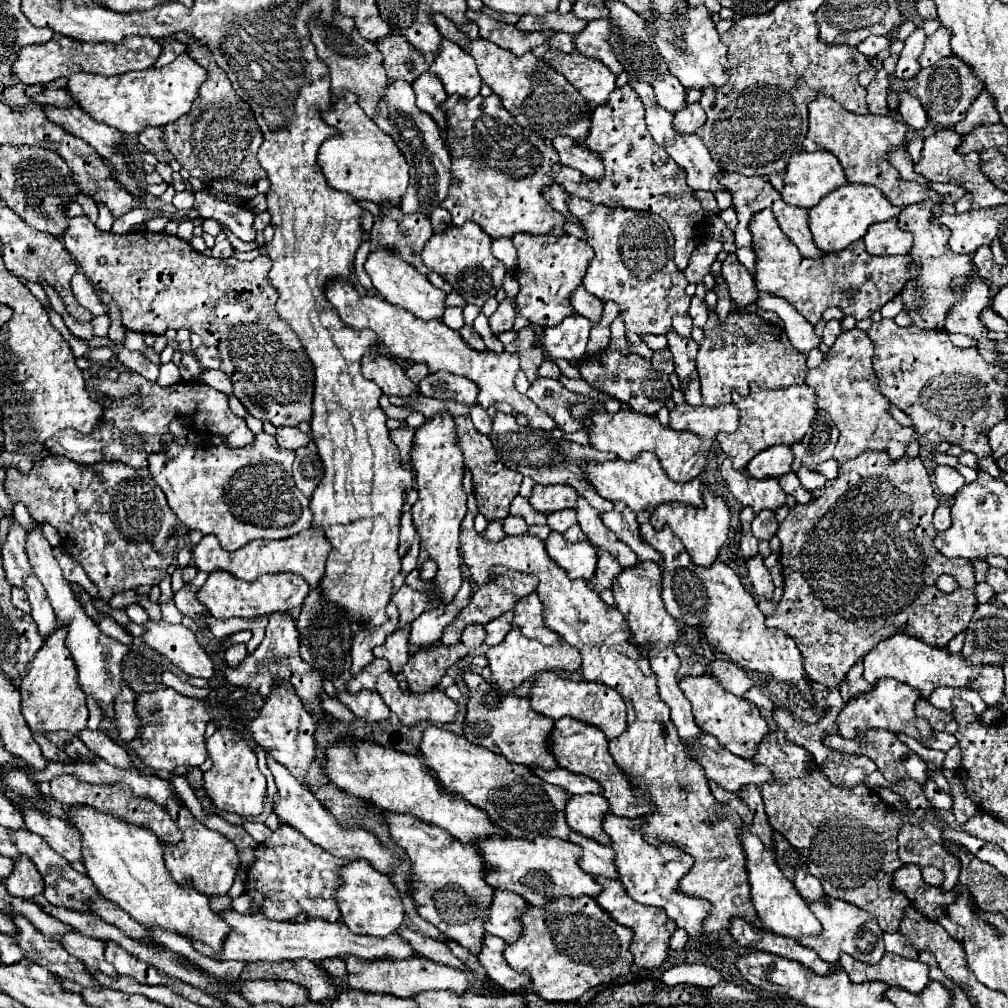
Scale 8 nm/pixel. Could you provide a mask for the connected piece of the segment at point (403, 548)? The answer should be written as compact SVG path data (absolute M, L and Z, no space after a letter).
M402 513L400 517L400 543L398 543L398 555L404 557L412 545L416 537L416 529L412 527L412 515L410 513Z

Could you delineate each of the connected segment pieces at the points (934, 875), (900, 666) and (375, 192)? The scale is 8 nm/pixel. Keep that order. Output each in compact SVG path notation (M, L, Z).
M922 869L922 875L924 875L924 881L931 886L941 886L944 881L944 875L940 869Z
M904 633L882 641L864 657L864 679L870 685L876 685L880 679L888 677L916 689L920 693L920 699L928 699L938 687L970 687L980 693L988 709L996 709L1000 699L1004 697L1002 667L980 667L974 663L966 663L966 659L962 659L960 655L950 655L948 649L926 645L924 641Z
M344 95L340 103L334 101L332 111L324 113L324 121L340 133L324 141L318 153L318 163L328 179L328 185L354 195L360 201L372 201L380 207L400 207L408 189L408 163L396 143L372 119L364 115L356 103L356 95Z

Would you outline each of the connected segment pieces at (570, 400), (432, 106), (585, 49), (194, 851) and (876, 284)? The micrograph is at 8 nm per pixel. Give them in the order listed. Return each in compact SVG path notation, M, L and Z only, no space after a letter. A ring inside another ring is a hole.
M536 379L528 393L526 393L544 413L548 413L556 423L558 429L570 433L570 431L578 431L578 429L586 429L592 421L584 419L578 421L574 419L570 407L576 405L578 401L584 399L584 395L568 391L560 381L554 379Z
M422 75L420 79L416 79L416 83L412 83L414 91L416 91L416 105L420 111L430 113L430 117L436 121L436 125L442 131L442 139L446 141L446 113L440 107L448 95L444 91L444 87L440 87L440 79L434 79L434 75Z
M594 19L588 23L588 27L574 37L576 49L592 59L602 61L604 65L610 67L612 73L622 73L622 65L614 55L614 47L610 45L610 35L616 27L612 27L610 19Z
M172 803L172 807L168 807L168 813L172 815L172 821L176 821L176 825L182 831L182 841L172 849L164 851L166 869L170 871L172 879L178 885L188 885L188 879L190 879L190 887L204 893L208 899L226 895L234 883L234 877L240 865L236 845L230 839L226 839L222 833L204 827L200 821L194 819L194 815L186 807L178 803Z
M760 211L752 217L750 221L750 231L754 235L754 241L752 241L752 247L756 251L756 287L758 291L766 291L766 293L772 293L776 297L782 297L786 299L788 303L792 303L796 307L796 311L800 315L804 315L812 325L816 321L822 319L822 313L828 309L828 307L838 307L844 315L852 315L856 321L858 321L858 311L864 315L864 317L870 317L874 311L880 311L882 305L886 301L890 301L892 297L900 295L904 283L906 283L906 263L904 263L904 255L898 255L898 257L892 257L892 255L882 255L882 257L876 257L876 255L870 255L866 253L864 249L864 243L862 241L854 241L850 247L842 249L840 253L828 253L826 255L826 261L810 261L806 257L802 257L796 249L796 245L790 241L790 237L780 229L778 221L774 219L772 211Z

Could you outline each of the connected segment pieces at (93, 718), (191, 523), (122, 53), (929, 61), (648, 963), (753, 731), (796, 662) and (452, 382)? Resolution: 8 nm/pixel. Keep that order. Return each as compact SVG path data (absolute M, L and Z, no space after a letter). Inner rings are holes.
M87 697L86 702L89 710L89 718L86 727L91 730L97 730L101 722L102 711L94 697Z
M268 433L256 435L256 443L252 447L242 449L230 449L224 443L222 445L176 445L170 443L166 453L156 453L152 459L148 459L150 473L154 481L164 491L170 509L176 513L178 521L186 525L188 529L196 529L202 535L214 533L220 541L220 545L226 551L236 551L244 545L248 545L252 539L286 539L292 535L298 535L310 527L312 513L308 507L308 497L304 497L294 479L292 479L292 463L294 463L294 451L282 449L276 443L276 437Z
M54 35L48 43L36 45L36 47L24 47L20 51L18 59L12 65L12 73L24 83L24 85L46 85L58 77L70 77L74 73L100 73L100 75L122 75L128 71L148 69L156 63L160 57L162 47L156 39L128 39L128 43L122 45L110 45L110 43L84 43L72 37Z
M940 27L934 35L930 35L926 39L924 51L922 51L918 61L920 61L922 67L930 67L930 65L934 65L936 61L940 61L940 59L944 59L948 55L952 55L950 35L948 35L948 31L944 31L944 27Z
M596 877L598 883L602 883L602 893L600 899L596 899L596 903L608 911L612 915L612 919L616 919L618 923L634 929L634 943L632 943L632 955L634 955L634 965L640 969L654 969L660 967L668 955L670 955L670 937L676 931L676 923L672 923L672 919L668 919L668 915L664 913L664 909L660 907L650 907L650 905L642 905L630 899L630 895L624 891L620 881L614 879L604 879L604 877Z
M706 673L700 677L686 677L680 681L680 689L684 691L686 699L692 703L692 713L696 719L696 725L704 731L714 735L722 747L732 751L734 755L742 759L752 759L758 751L758 745L768 735L768 725L760 717L758 707L752 701L746 701L742 697L736 697L734 693L726 691L718 677Z
M646 523L640 525L640 531L642 539L664 555L662 599L666 611L678 623L684 623L690 629L702 629L710 647L726 653L740 667L770 675L776 681L792 683L802 693L806 703L814 707L812 683L806 677L804 661L794 639L784 635L780 629L770 629L764 625L764 615L758 609L758 603L744 589L738 575L720 561L716 561L712 567L696 567L670 527L656 531L650 523Z
M444 371L424 377L418 389L422 395L432 397L432 399L442 399L442 401L452 399L466 405L476 403L476 385L470 379L448 375Z

